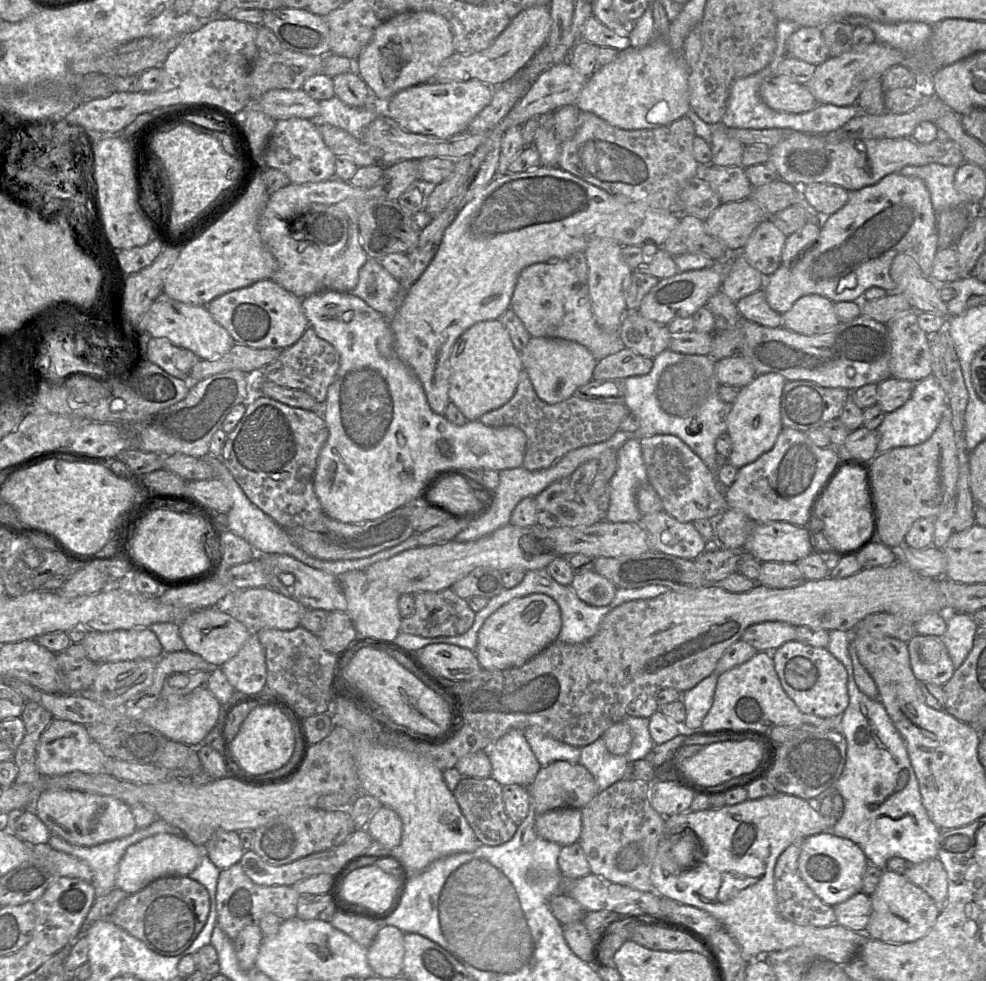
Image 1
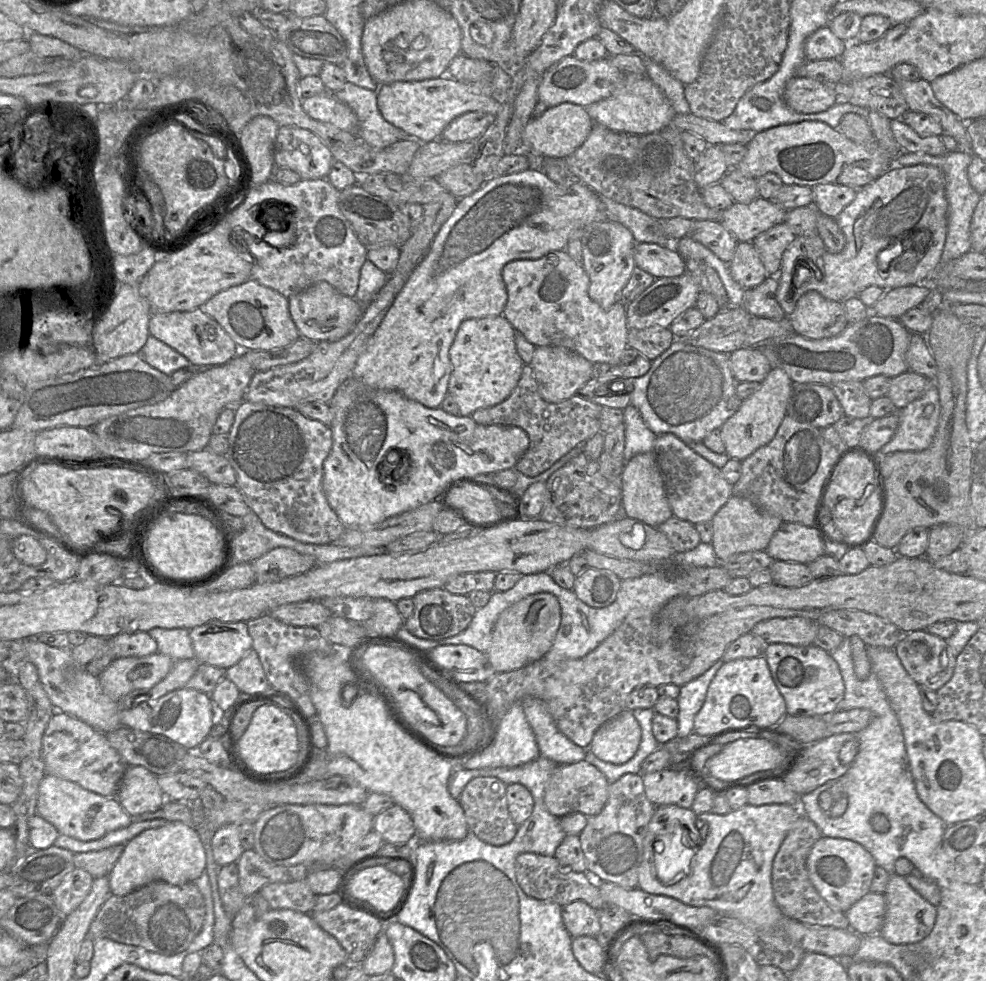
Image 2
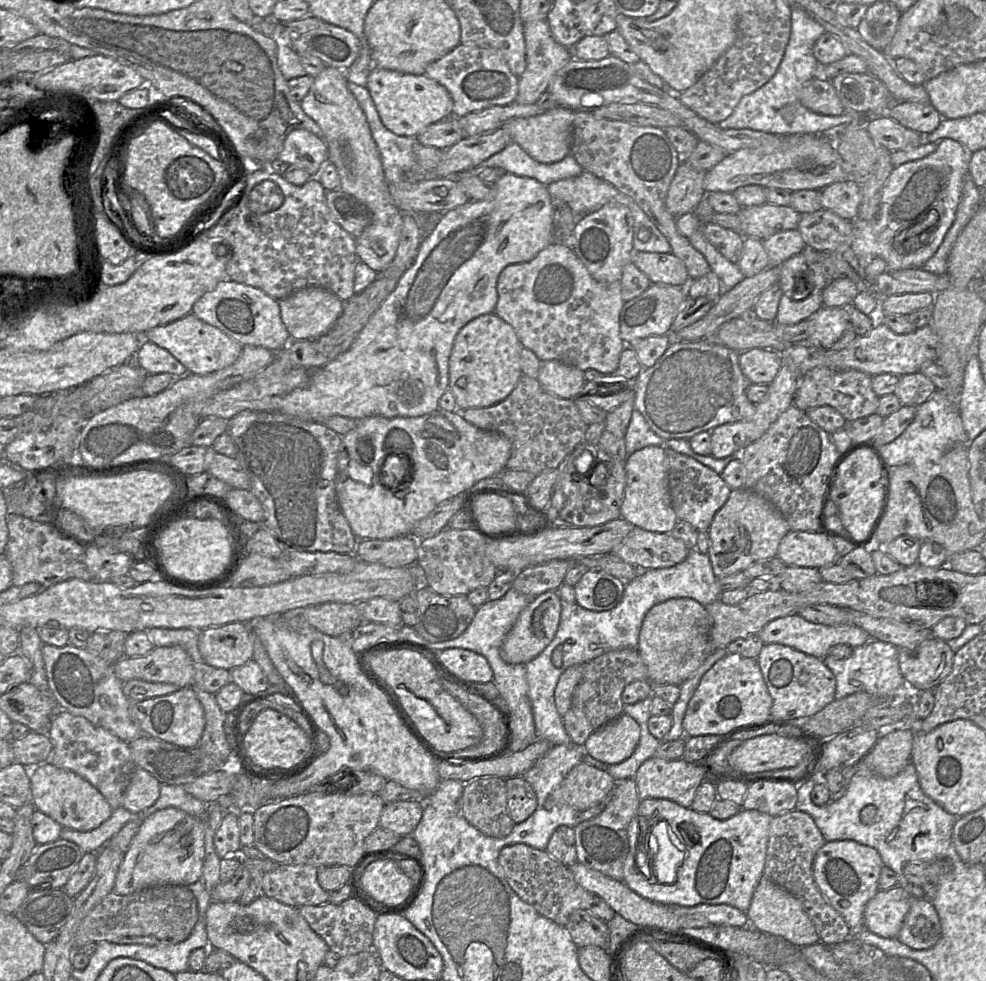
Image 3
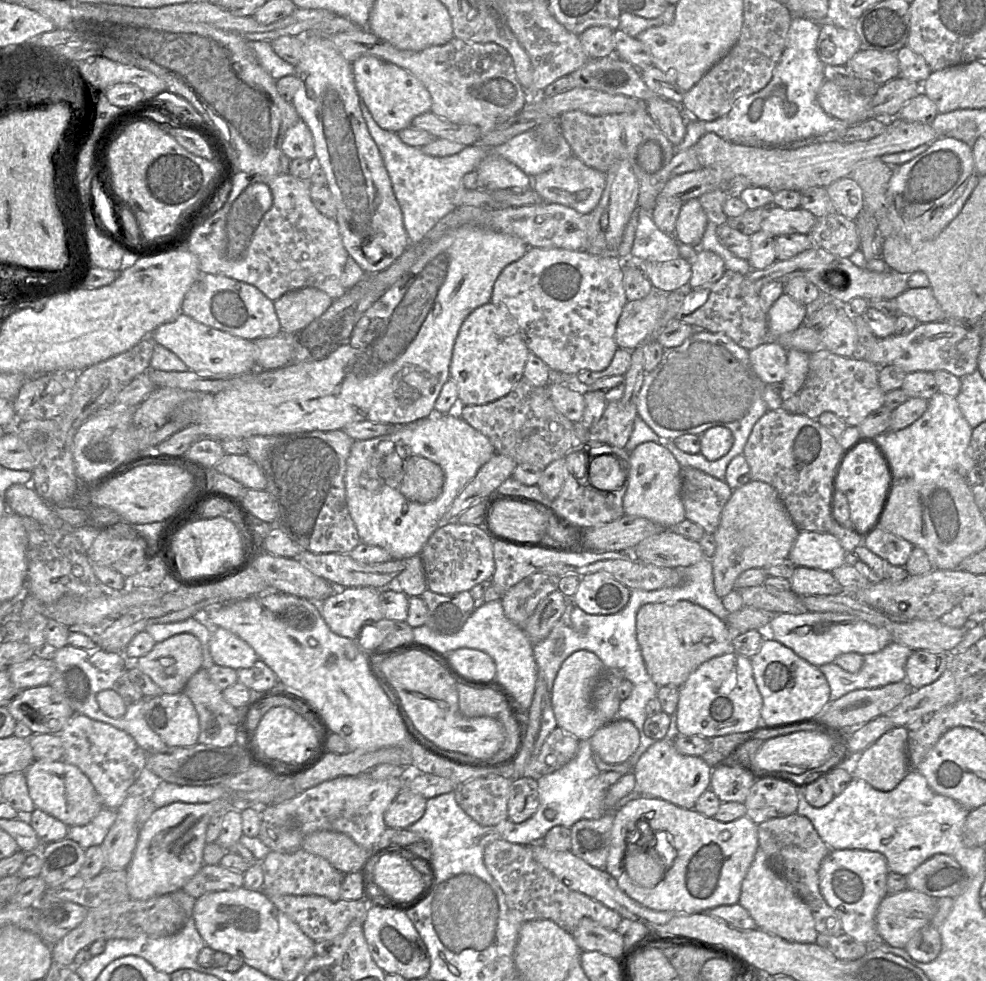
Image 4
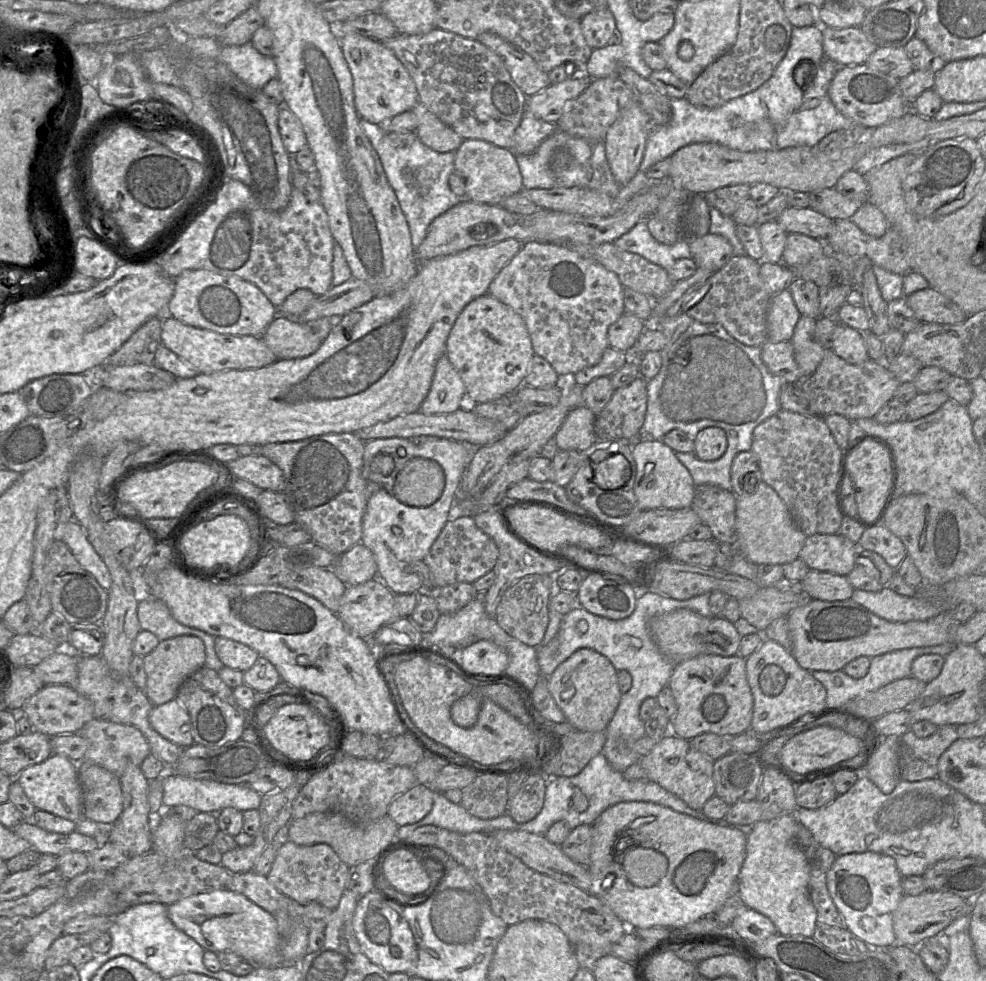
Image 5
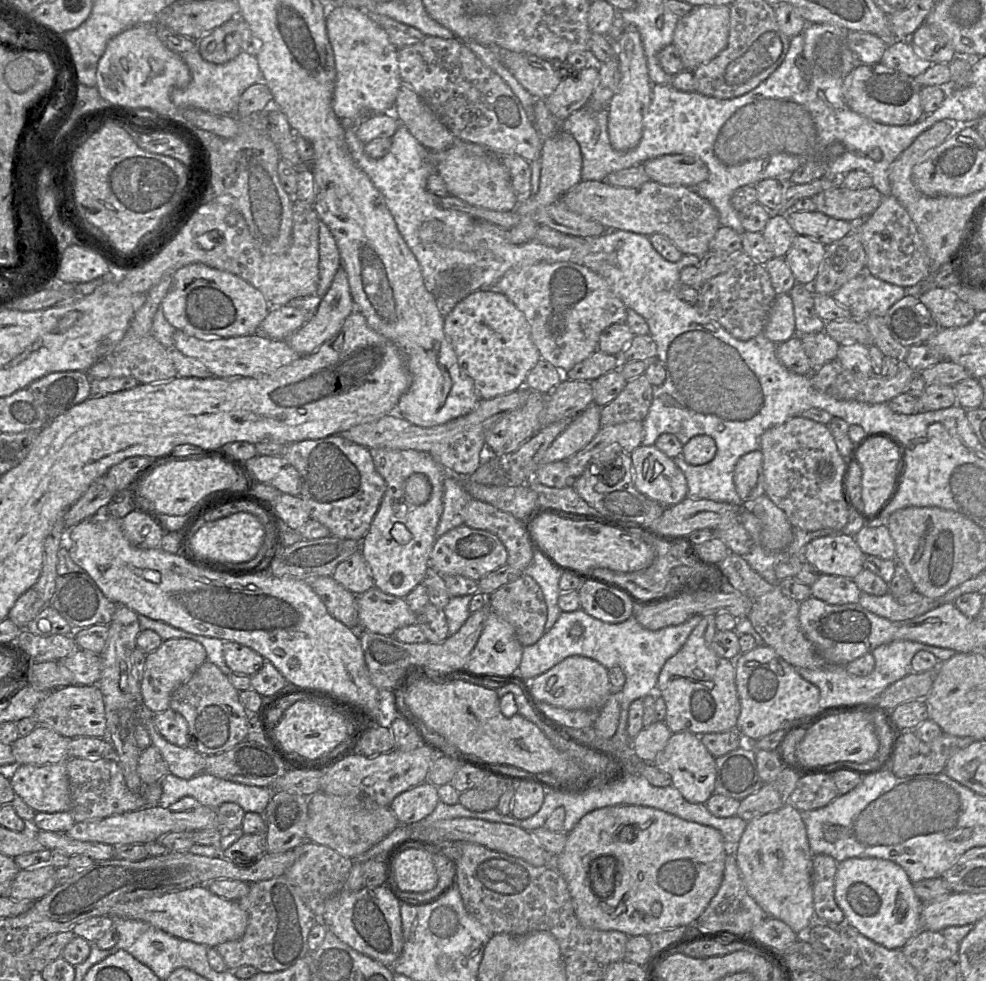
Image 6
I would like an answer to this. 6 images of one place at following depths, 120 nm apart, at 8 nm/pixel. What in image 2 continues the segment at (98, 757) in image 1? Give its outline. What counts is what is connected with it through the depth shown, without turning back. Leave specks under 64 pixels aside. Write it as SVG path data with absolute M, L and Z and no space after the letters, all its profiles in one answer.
M63 711L55 712L44 732L42 759L46 773L75 782L105 797L117 798L121 780L128 767L104 733Z

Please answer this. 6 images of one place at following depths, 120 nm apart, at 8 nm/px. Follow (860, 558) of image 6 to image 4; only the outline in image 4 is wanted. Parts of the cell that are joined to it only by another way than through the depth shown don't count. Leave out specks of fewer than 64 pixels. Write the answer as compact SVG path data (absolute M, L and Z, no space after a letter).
M800 531L788 559L797 567L832 572L845 565L846 553L831 533Z

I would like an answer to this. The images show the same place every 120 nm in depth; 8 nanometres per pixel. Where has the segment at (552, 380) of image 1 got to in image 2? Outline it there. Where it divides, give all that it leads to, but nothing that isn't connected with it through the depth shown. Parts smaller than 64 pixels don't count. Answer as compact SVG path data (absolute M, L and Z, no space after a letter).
M535 347L529 366L541 397L549 403L571 398L592 378L593 364L563 347Z

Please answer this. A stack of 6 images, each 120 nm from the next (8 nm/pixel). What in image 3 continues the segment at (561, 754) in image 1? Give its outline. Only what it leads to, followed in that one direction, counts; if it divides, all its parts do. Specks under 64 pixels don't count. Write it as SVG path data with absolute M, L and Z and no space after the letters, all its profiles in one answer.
M556 643L553 646L547 645L539 655L525 664L528 696L532 706L535 734L539 740L545 740L552 746L573 743L564 728L562 717L555 705L554 691L560 676L564 672L563 669L558 670L559 667L555 667L552 663L552 653L558 647L561 647L560 643L558 645Z

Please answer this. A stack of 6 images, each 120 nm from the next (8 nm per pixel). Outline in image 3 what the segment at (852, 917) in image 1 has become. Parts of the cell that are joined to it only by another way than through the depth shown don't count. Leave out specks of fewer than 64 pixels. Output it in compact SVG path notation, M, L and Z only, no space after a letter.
M904 884L879 890L866 905L863 928L884 938L896 938L910 909L911 898Z

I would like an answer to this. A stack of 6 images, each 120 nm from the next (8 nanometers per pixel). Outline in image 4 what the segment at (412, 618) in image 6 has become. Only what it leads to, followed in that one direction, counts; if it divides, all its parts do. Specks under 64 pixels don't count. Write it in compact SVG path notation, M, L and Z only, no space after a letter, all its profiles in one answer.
M374 587L336 589L319 605L326 624L335 634L356 640L367 623L384 619L380 608L380 591Z

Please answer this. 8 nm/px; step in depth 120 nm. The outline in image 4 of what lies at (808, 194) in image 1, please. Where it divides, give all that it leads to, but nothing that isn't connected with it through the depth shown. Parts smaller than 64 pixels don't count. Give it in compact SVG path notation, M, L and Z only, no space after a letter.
M843 177L826 187L836 212L855 220L864 209L863 191L851 177Z

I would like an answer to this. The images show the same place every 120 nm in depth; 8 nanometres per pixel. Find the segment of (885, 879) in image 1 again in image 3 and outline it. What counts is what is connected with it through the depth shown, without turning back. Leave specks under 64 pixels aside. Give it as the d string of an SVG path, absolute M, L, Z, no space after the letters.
M912 896L910 909L896 938L915 950L936 945L941 938L941 924L933 903Z

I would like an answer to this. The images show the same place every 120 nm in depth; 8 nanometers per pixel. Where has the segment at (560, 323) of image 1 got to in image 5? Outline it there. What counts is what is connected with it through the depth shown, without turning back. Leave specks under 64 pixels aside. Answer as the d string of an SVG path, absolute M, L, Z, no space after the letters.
M528 242L495 276L487 293L523 318L534 354L547 360L561 378L573 381L575 373L598 364L609 347L608 328L625 312L624 288L615 273L582 257L565 244Z

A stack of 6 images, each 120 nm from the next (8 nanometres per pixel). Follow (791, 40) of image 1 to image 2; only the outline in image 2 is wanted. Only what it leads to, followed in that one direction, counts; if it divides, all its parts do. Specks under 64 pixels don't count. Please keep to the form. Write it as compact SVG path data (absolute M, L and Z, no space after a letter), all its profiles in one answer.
M824 26L811 34L805 42L807 60L819 61L840 58L849 43L838 38L830 29Z

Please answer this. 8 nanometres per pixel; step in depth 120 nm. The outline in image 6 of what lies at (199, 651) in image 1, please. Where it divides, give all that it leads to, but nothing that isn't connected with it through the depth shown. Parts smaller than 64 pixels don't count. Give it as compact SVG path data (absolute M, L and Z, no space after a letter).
M234 641L224 642L223 656L228 667L238 675L253 676L265 662L259 653Z

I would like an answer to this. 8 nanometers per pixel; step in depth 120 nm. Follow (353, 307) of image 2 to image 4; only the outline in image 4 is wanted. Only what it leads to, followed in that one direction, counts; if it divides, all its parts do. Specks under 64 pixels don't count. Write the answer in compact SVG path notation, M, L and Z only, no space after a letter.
M304 287L284 294L274 302L274 306L282 331L298 335L319 319L333 301L317 288Z

